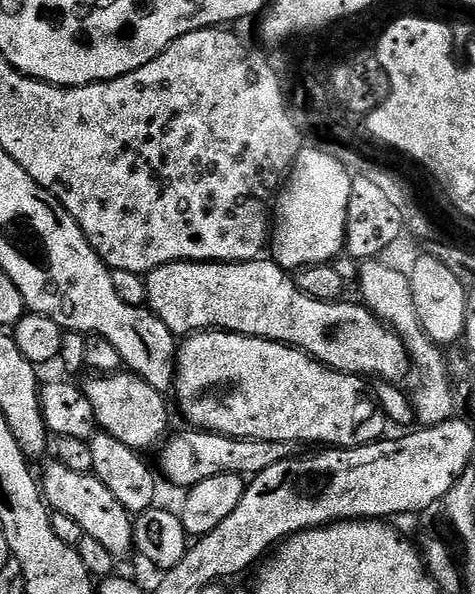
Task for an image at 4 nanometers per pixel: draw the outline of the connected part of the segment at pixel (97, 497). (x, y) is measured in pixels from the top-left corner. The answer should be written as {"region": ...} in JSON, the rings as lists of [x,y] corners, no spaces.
{"region":[[[49,461],[45,467],[45,476],[39,479],[39,486],[44,494],[45,502],[56,514],[71,517],[75,525],[79,525],[82,536],[89,536],[99,541],[114,557],[125,555],[134,550],[133,521],[134,516],[119,501],[115,501],[111,489],[103,485],[92,473],[75,473],[75,469],[67,469],[67,465]]]}

